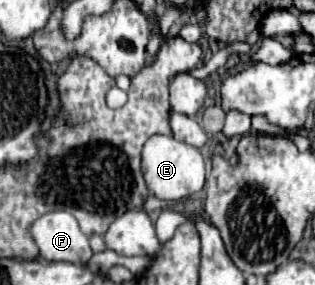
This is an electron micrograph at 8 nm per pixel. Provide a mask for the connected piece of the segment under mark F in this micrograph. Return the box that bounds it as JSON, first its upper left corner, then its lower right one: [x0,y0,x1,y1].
[32,210,92,264]

